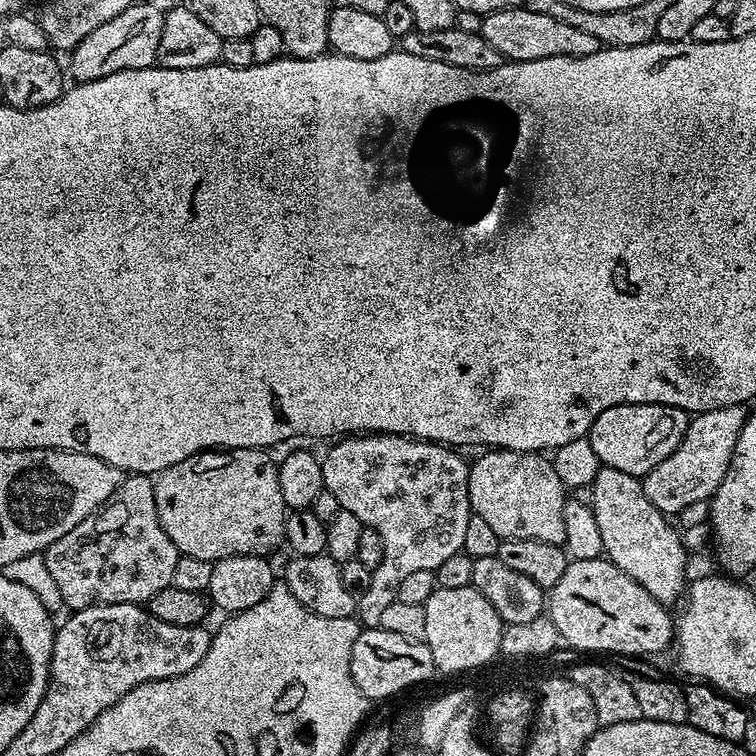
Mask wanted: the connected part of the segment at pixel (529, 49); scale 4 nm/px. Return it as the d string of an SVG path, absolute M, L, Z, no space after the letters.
M522 6L487 13L482 22L480 35L509 61L537 60L555 56L586 58L586 54L599 52L602 47L598 38L593 38L591 34L577 30L567 22L558 22L558 18L549 18L546 14L534 14L534 10L526 10Z

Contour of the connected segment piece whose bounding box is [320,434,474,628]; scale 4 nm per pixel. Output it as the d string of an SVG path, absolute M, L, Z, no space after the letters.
M352 434L347 438L340 438L335 441L336 444L328 453L323 453L320 465L322 466L322 478L324 479L325 489L334 494L334 498L338 498L341 509L343 511L354 514L354 518L358 518L358 522L362 522L364 527L370 530L378 530L378 538L382 538L382 546L384 547L384 557L378 567L372 569L372 577L370 578L370 590L366 590L366 594L362 594L358 598L358 620L364 628L379 628L380 619L386 610L386 606L390 606L390 602L397 600L398 586L402 586L402 582L410 574L415 574L417 570L430 570L435 572L438 566L442 566L442 562L446 562L446 558L454 558L454 554L462 551L462 537L466 535L466 522L470 522L473 516L472 503L470 502L470 494L468 493L468 469L469 461L463 460L459 456L457 449L452 446L445 446L427 440L418 440L407 436L394 436L391 434Z

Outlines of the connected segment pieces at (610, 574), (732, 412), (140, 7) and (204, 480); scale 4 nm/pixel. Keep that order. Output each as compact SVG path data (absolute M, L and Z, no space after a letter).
M607 558L599 560L572 560L566 566L566 574L546 596L546 612L554 622L561 641L584 652L621 652L624 656L652 656L664 652L674 644L674 616L665 605L658 601L630 574L622 574Z
M735 404L698 412L689 419L686 434L682 434L682 442L678 442L674 454L658 462L658 466L654 466L654 470L642 478L646 498L650 498L657 510L665 514L679 514L684 507L692 506L694 502L711 501L722 478L726 478L734 446L738 446L738 438L748 414L749 409L745 405Z
M134 2L126 10L122 10L122 14L110 18L110 22L102 22L98 30L86 34L86 38L82 38L82 42L71 49L72 61L66 64L71 79L75 83L85 84L91 80L106 78L110 74L118 74L122 70L153 67L158 54L158 41L162 38L163 21L164 12L158 5Z
M259 448L205 450L182 462L174 462L162 470L154 480L154 502L162 530L174 542L181 556L202 558L213 562L231 556L267 557L284 544L286 509L282 486L278 486L278 464Z

